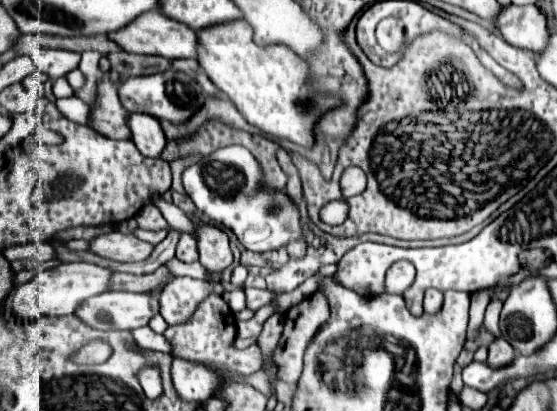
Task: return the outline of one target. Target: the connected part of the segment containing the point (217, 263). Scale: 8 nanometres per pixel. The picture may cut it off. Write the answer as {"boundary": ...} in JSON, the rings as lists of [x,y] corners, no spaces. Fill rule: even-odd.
{"boundary":[[[194,216],[190,220],[196,224],[198,230],[198,252],[200,252],[200,264],[206,268],[206,280],[208,282],[220,282],[222,272],[226,266],[232,264],[232,250],[228,246],[228,236],[216,226],[202,224]]]}

